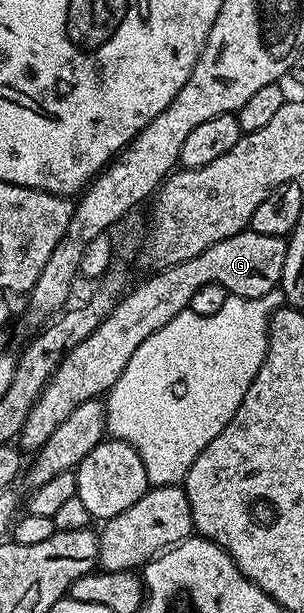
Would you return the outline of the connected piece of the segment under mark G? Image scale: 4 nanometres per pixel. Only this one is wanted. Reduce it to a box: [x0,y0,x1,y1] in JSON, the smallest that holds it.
[18,229,287,452]

